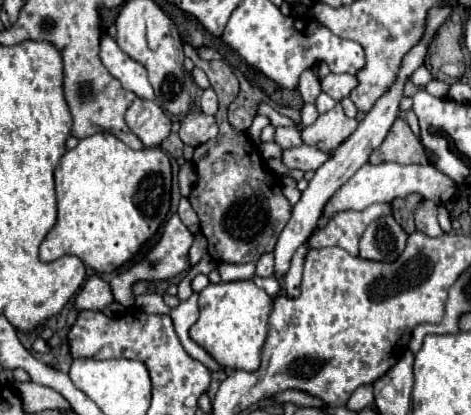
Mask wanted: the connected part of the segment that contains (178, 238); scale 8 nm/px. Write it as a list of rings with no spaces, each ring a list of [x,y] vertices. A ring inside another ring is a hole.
[[[171,216],[171,220],[165,224],[165,230],[163,230],[163,236],[159,238],[159,242],[127,272],[123,274],[117,274],[113,280],[111,280],[111,292],[113,292],[113,298],[117,304],[129,308],[129,288],[137,282],[137,280],[167,280],[167,278],[173,278],[177,276],[179,272],[183,270],[189,270],[189,260],[187,260],[187,254],[189,254],[189,248],[191,248],[191,242],[193,242],[193,234],[185,228],[185,224],[179,220],[179,216]]]

